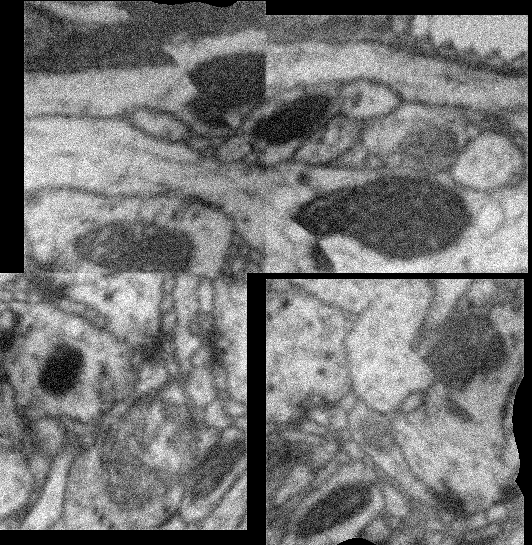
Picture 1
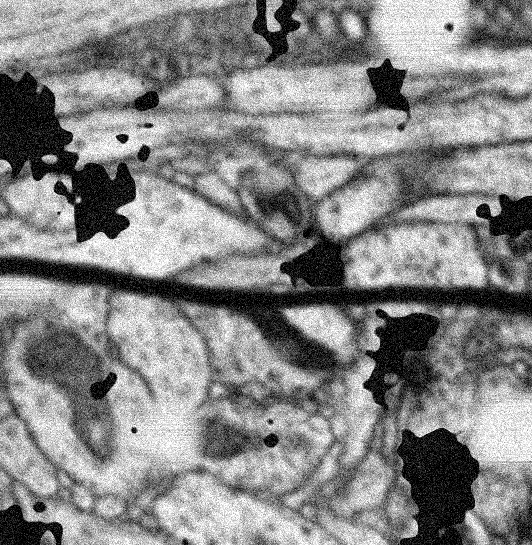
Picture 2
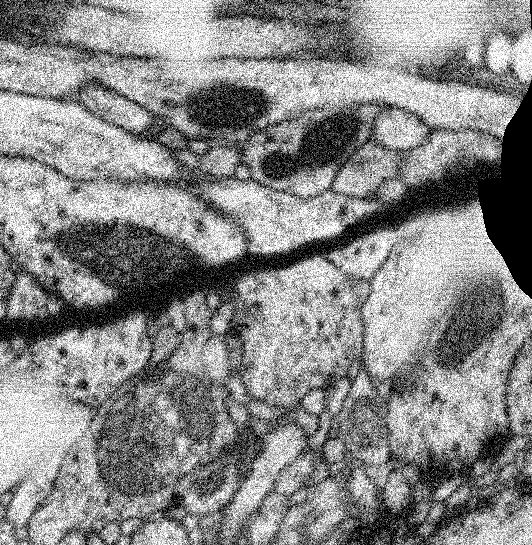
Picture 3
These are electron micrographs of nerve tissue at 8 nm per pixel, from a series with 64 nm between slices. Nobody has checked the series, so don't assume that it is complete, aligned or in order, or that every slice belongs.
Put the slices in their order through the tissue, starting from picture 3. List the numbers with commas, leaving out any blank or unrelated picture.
3, 1, 2

